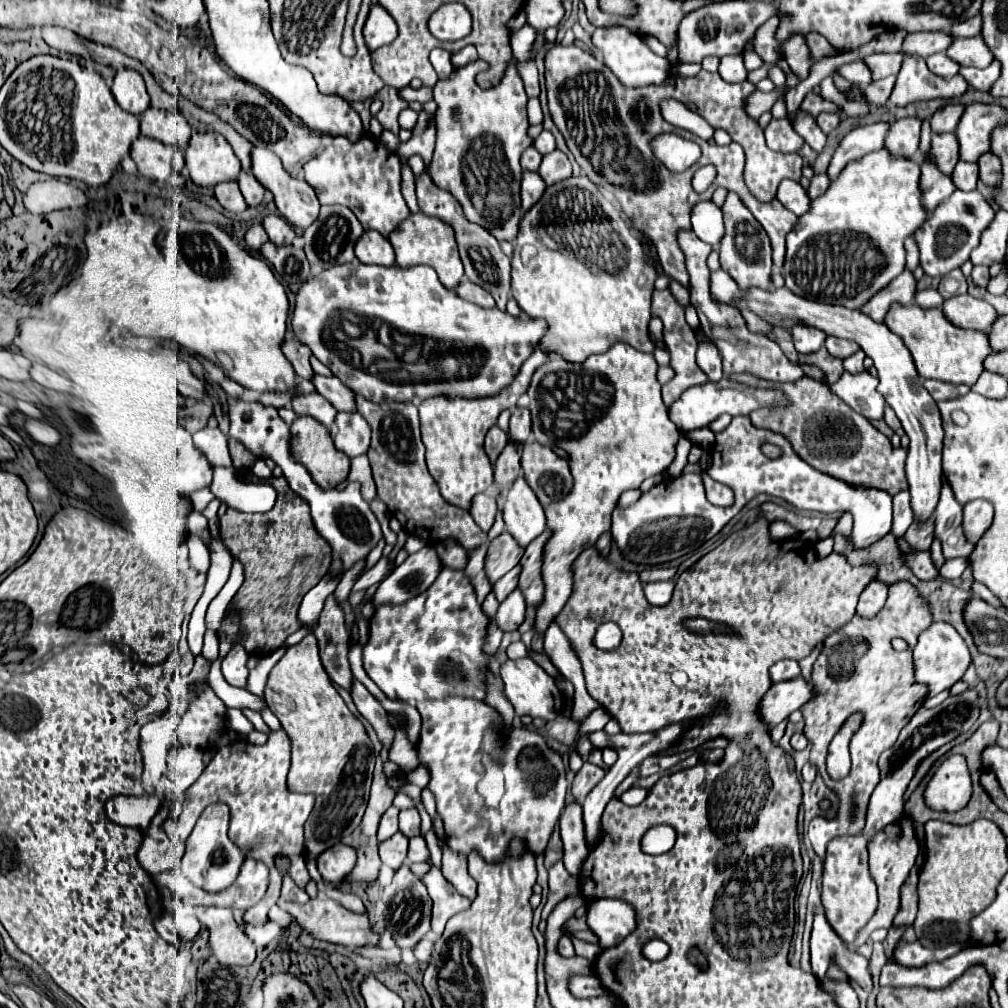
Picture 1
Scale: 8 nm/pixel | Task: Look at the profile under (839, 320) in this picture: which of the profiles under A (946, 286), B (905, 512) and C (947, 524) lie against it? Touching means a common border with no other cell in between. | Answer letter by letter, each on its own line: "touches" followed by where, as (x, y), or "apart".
A: apart
B: touches (911, 506)
C: touches (939, 496)

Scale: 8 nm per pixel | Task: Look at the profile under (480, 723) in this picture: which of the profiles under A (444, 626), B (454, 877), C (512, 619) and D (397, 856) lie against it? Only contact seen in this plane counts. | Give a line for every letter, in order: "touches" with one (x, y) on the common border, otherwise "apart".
A: touches (449, 697)
B: touches (455, 851)
C: apart
D: apart

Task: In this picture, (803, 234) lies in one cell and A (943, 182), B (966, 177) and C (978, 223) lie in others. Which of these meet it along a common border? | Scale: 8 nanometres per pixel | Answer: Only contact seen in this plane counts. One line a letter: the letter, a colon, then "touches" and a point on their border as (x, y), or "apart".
A: touches (920, 191)
B: apart
C: touches (921, 224)

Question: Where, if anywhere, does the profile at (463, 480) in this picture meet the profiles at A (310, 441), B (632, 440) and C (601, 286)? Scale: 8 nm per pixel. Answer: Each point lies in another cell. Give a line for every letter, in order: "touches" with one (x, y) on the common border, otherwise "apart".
A: apart
B: touches (532, 373)
C: touches (544, 349)

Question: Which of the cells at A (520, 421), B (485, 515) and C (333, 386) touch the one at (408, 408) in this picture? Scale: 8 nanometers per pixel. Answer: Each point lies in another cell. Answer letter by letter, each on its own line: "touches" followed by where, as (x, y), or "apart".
A: apart
B: touches (478, 526)
C: touches (355, 403)

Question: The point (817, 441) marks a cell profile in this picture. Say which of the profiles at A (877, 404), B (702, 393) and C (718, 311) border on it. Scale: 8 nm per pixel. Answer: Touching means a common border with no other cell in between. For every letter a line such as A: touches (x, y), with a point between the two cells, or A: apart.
A: touches (850, 406)
B: touches (763, 389)
C: touches (764, 377)

